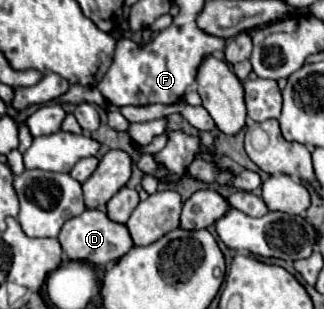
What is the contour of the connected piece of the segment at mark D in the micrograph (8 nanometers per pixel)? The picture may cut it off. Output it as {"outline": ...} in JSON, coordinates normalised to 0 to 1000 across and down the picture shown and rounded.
{"outline":[[[265,676],[253,696],[210,709],[198,722],[198,735],[185,741],[179,780],[185,780],[198,819],[216,838],[228,838],[228,845],[284,845],[302,864],[321,864],[340,845],[370,838],[414,793],[401,754],[395,754],[395,735],[346,715],[321,683],[302,683],[302,676]]]}

